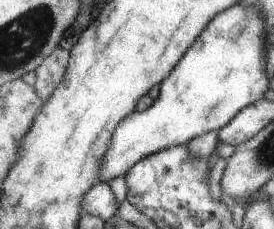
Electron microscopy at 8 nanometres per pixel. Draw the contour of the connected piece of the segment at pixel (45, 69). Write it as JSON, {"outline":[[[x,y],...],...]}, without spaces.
{"outline":[[[55,47],[35,68],[36,77],[33,88],[41,102],[45,102],[55,86],[59,84],[69,55],[69,51]]]}

